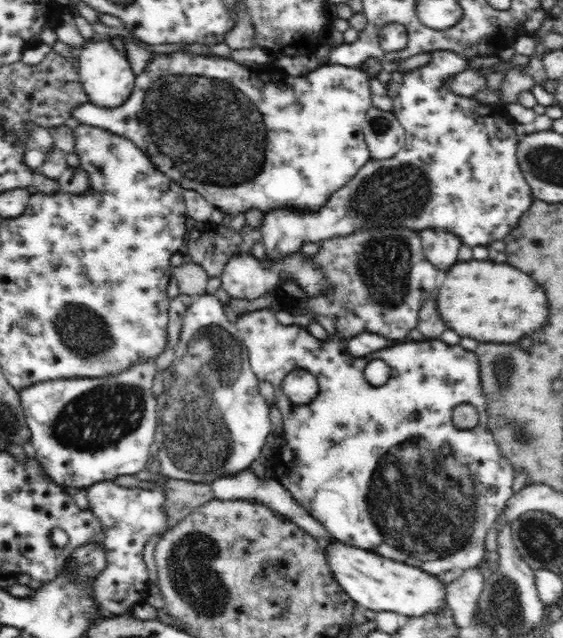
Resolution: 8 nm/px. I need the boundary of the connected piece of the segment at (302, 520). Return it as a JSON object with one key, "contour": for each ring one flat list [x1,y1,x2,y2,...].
{"contour":[[251,470,241,472,240,474,234,476,223,476,212,480,210,483,212,491,214,492,216,499,222,500,252,500,256,502,262,502,262,504,268,506,270,509,278,512,290,518,297,526,300,526,306,533,313,535,320,541,327,543,332,543,335,541,328,529,324,528,318,520,315,520,310,513,308,513,304,508,300,507,300,504,292,498,292,494,280,482,276,479,268,478,260,480]]}

